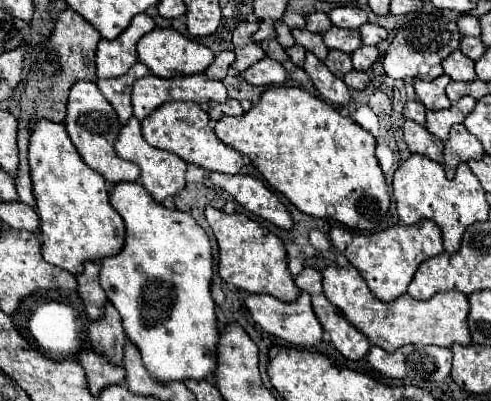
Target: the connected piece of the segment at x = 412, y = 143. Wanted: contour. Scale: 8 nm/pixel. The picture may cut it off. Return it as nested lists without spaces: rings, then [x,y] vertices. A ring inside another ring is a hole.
[[[405,121],[403,123],[403,139],[411,153],[419,153],[437,163],[443,163],[443,143],[439,139],[435,139],[425,127],[421,127],[413,121]]]

